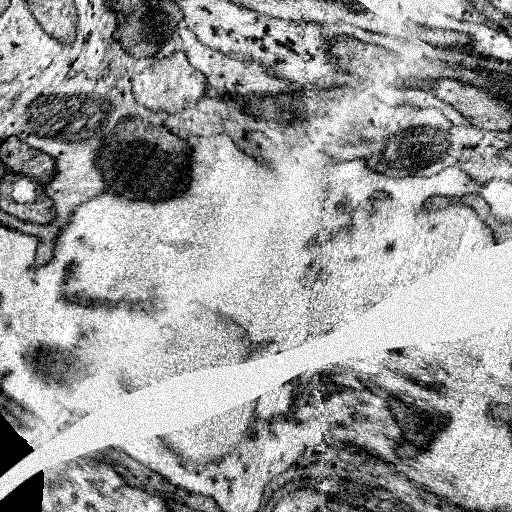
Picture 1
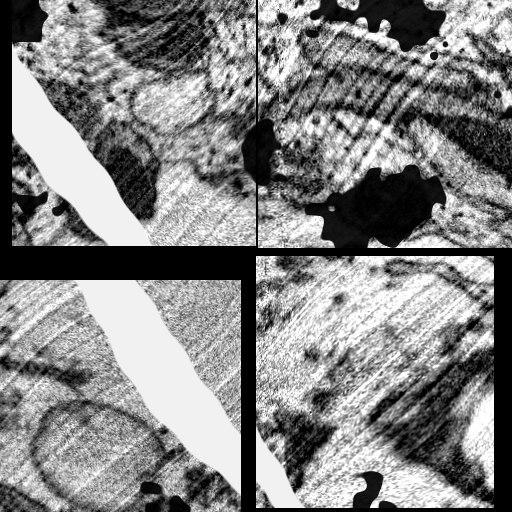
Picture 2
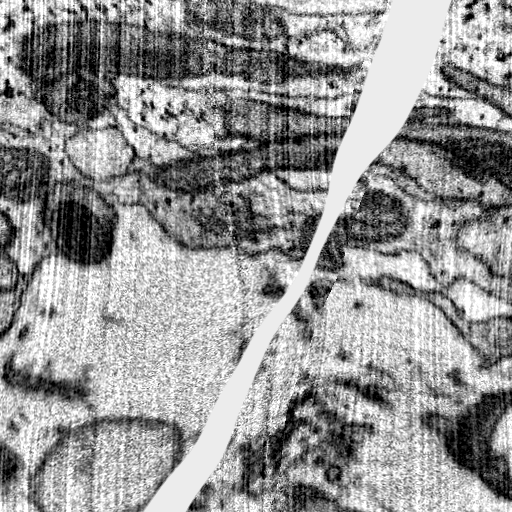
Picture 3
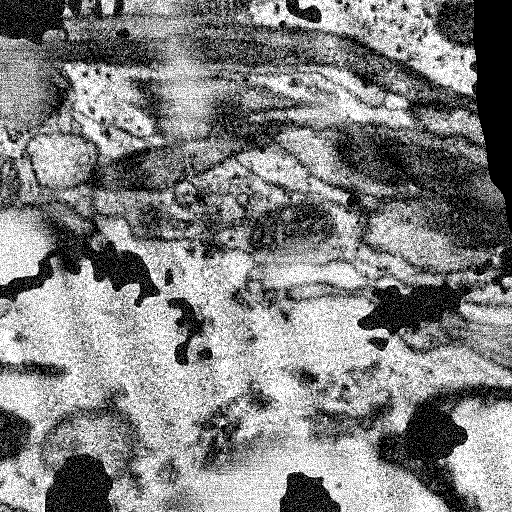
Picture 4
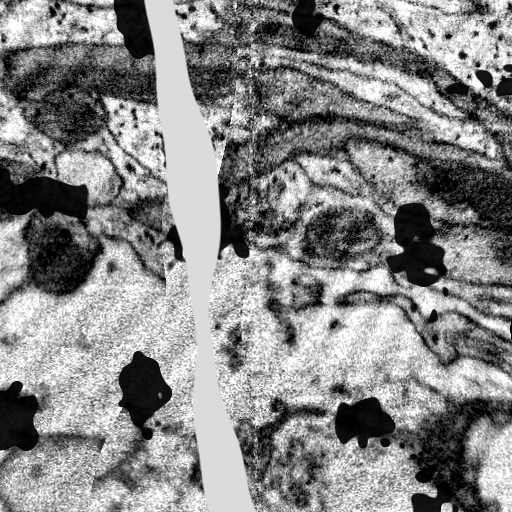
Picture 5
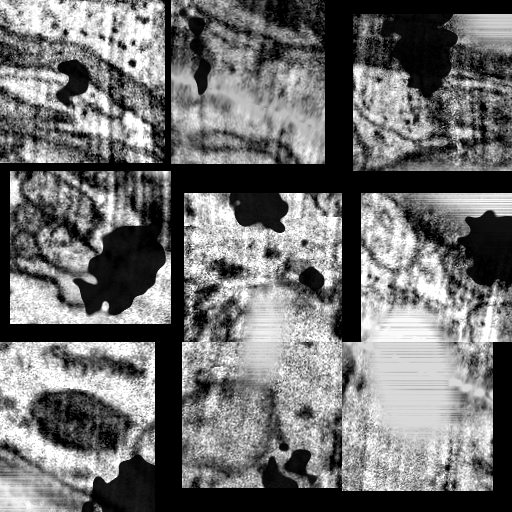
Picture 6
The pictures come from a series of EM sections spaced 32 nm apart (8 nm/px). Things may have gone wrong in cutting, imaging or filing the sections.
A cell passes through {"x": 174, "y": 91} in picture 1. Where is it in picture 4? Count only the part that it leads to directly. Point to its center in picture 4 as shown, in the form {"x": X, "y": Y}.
{"x": 62, "y": 160}

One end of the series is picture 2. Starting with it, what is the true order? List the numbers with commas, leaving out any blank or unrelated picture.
2, 1, 3, 5, 6, 4

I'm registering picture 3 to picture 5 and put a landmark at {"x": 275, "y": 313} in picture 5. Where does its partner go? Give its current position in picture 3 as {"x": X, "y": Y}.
{"x": 296, "y": 316}

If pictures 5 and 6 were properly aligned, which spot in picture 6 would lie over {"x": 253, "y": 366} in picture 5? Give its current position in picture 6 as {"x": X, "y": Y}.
{"x": 195, "y": 232}

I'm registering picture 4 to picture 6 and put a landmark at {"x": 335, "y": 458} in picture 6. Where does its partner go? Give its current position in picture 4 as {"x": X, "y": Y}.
{"x": 205, "y": 463}

